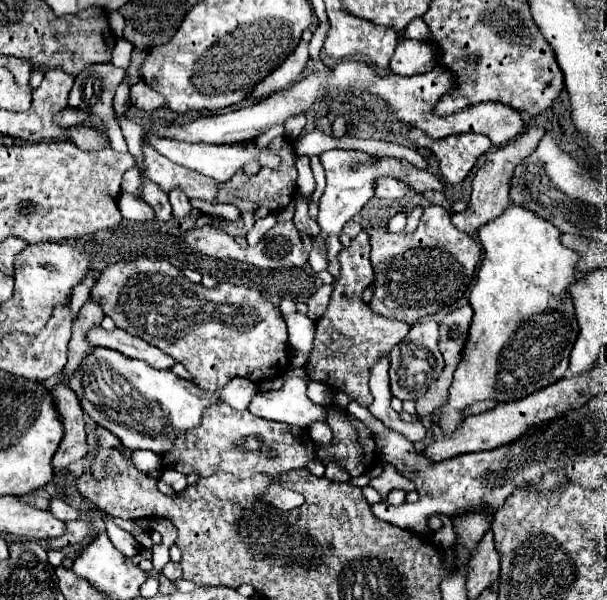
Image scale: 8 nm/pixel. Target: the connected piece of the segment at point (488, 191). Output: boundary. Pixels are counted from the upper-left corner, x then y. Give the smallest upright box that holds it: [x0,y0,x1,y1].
[452,126,546,236]

